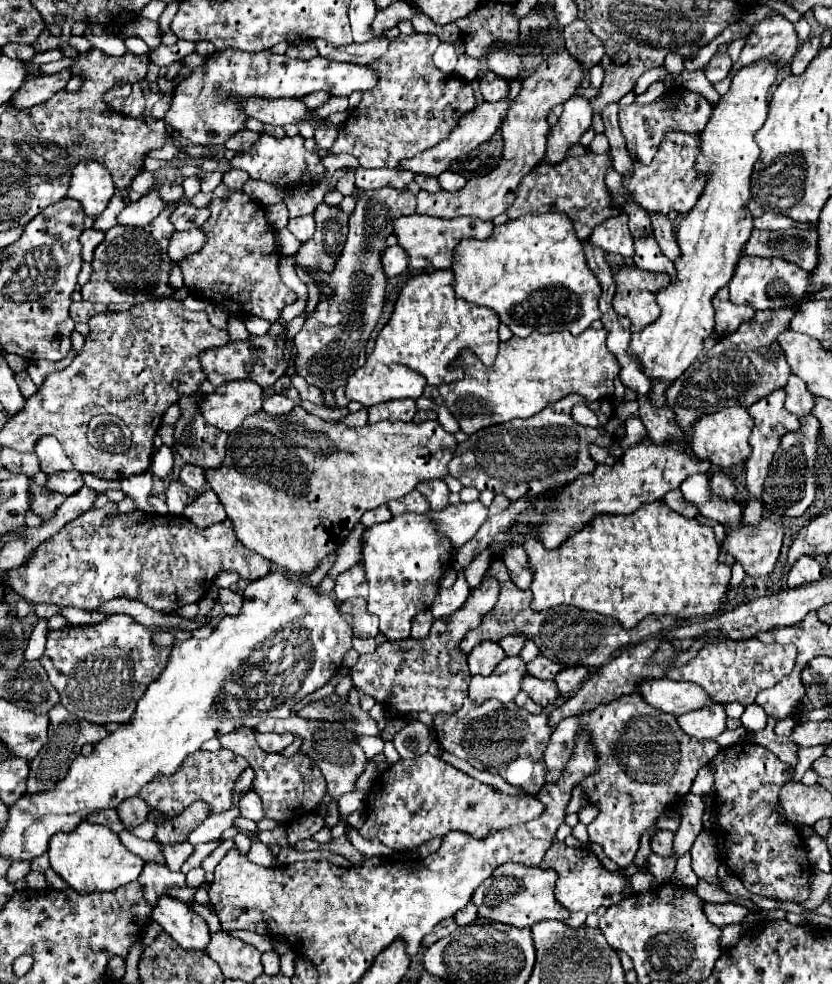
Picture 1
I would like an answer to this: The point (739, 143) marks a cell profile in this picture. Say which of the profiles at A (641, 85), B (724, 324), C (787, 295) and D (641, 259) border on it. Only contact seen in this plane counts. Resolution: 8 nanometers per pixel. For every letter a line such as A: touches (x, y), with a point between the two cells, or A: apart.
A: apart
B: touches (713, 308)
C: touches (734, 269)
D: touches (675, 273)

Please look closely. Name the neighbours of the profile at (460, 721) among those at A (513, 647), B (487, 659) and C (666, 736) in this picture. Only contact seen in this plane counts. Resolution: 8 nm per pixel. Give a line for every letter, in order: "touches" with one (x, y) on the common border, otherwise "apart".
A: apart
B: apart
C: touches (543, 755)

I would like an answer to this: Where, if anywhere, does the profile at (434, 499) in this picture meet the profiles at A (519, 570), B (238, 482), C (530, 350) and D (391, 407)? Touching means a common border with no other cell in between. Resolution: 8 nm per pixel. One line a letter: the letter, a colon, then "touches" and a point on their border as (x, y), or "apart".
A: apart
B: touches (429, 480)
C: apart
D: apart

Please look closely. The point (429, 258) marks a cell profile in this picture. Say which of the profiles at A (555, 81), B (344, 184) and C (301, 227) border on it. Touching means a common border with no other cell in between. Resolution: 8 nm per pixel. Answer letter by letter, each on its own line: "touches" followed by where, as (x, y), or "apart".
A: touches (453, 218)
B: apart
C: apart

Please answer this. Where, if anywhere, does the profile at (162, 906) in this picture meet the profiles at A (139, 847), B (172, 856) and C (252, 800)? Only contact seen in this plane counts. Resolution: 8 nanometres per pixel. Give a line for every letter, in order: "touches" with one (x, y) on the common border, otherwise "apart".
A: apart
B: apart
C: apart

